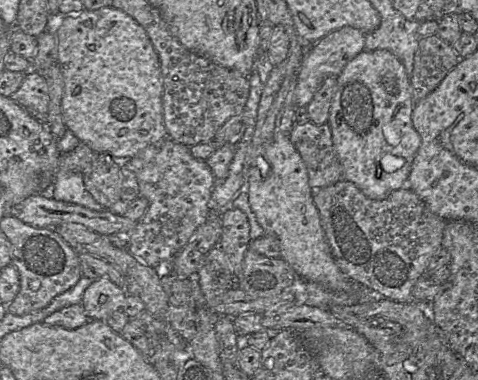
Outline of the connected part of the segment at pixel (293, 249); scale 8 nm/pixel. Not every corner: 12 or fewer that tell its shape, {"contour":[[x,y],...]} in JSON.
{"contour":[[290,136],[240,190],[301,280],[385,298],[341,271]]}

